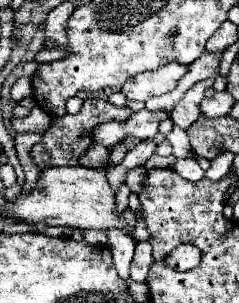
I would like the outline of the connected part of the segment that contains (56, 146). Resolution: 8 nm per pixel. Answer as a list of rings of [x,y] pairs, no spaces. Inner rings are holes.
[[[87,98],[79,114],[67,114],[65,118],[53,120],[51,128],[43,134],[43,138],[35,144],[35,148],[31,148],[31,158],[41,170],[49,166],[75,166],[79,156],[85,154],[85,150],[91,146],[91,142],[83,138],[87,132],[91,132],[97,124],[107,122],[107,120],[125,120],[129,118],[131,112],[133,112],[131,108],[115,108],[105,98]]]

